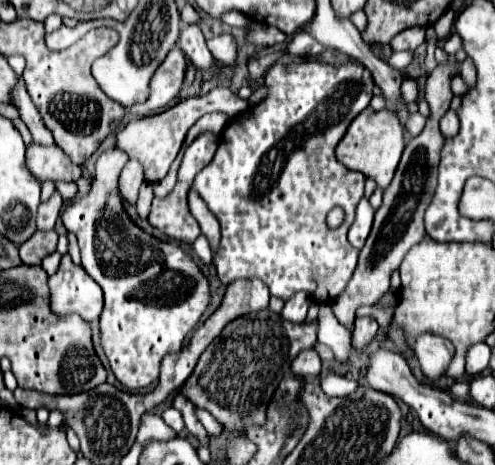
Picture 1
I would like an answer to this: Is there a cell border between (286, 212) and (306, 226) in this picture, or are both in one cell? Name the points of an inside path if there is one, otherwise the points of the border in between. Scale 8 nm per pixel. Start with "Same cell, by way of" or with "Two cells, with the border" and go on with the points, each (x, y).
Same cell, by way of (297, 219)

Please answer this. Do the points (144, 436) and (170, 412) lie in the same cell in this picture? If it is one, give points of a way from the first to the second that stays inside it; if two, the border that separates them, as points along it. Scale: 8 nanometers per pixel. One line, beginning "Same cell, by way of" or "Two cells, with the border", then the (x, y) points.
Two cells, with the border (161, 415), (164, 422), (166, 422), (166, 424), (170, 426), (170, 428), (173, 428), (174, 432), (176, 432), (176, 434), (178, 435)

